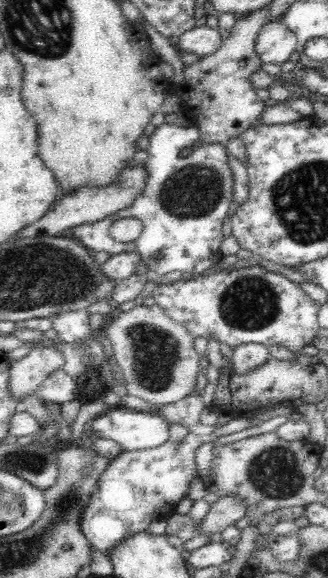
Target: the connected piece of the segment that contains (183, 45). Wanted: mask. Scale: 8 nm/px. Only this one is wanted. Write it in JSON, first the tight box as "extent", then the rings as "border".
{"extent":[179,25,223,56],"border":[[[207,25],[195,27],[179,36],[179,52],[197,56],[209,56],[219,50],[223,38],[219,30]]]}

